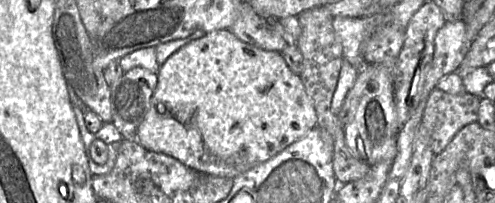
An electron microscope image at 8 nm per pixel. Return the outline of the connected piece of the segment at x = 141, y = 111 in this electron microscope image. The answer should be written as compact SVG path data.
M135 67L125 72L121 78L110 85L112 123L121 133L123 139L136 139L138 126L150 107L157 82L157 73L142 67Z

